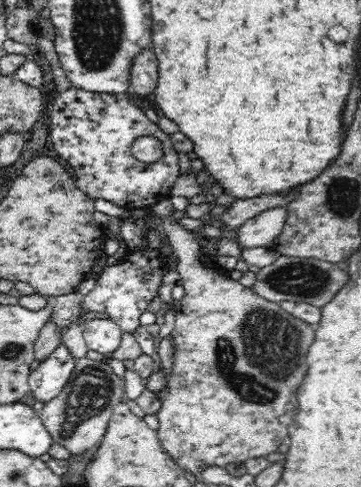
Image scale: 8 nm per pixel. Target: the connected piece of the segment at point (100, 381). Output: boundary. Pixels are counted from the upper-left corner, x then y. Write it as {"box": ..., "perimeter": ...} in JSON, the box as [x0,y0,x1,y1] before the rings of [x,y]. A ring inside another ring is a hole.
{"box":[40,356,125,455],"perimeter":[[[85,356],[75,362],[73,373],[59,395],[45,403],[40,414],[41,422],[51,434],[53,443],[63,445],[71,455],[81,454],[99,445],[107,432],[113,408],[125,400],[123,379],[113,372],[113,368]]]}

